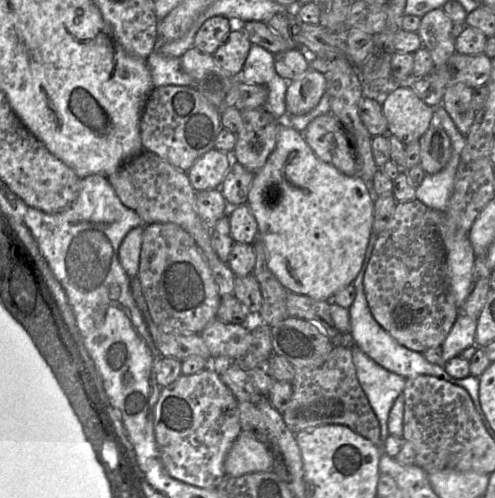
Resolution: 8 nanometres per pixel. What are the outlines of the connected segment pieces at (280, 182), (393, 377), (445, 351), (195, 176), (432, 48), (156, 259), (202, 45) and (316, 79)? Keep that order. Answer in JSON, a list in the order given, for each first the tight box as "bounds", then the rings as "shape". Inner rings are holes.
[{"bounds":[246,121,379,301],"shape":[[[279,121],[279,131],[275,148],[269,155],[264,166],[255,173],[246,204],[249,206],[257,221],[258,238],[263,242],[266,248],[268,267],[279,282],[293,293],[305,295],[318,301],[330,301],[338,291],[353,283],[361,269],[369,239],[373,231],[374,200],[378,196],[379,195],[376,195],[372,189],[371,191],[369,190],[368,186],[359,175],[347,176],[332,165],[320,160],[306,143],[301,132],[289,126],[286,121]]]},{"bounds":[352,345,406,452],"shape":[[[356,345],[352,348],[353,362],[356,368],[358,381],[367,396],[367,399],[378,418],[380,424],[380,437],[382,442],[381,450],[383,452],[383,444],[389,435],[388,432],[388,418],[390,410],[396,400],[396,398],[403,393],[406,384],[406,378],[392,373],[374,360],[372,360],[368,355],[366,355],[362,350],[360,350]]]},{"bounds":[441,312,477,363],"shape":[[[460,312],[448,336],[441,345],[444,363],[456,356],[460,356],[462,351],[476,344],[476,328],[477,318],[469,317]]]},{"bounds":[187,148,233,192],"shape":[[[215,148],[200,156],[187,172],[189,181],[196,192],[219,189],[233,162],[232,152]]]},{"bounds":[417,9,455,68],"shape":[[[441,9],[431,10],[421,17],[417,31],[423,47],[430,53],[435,68],[442,66],[455,51],[452,37],[454,23]]]},{"bounds":[137,224,221,334],"shape":[[[177,224],[144,226],[137,277],[151,318],[163,331],[200,334],[216,319],[221,296],[210,267],[191,235]]]},{"bounds":[194,16,236,55],"shape":[[[224,16],[208,18],[197,31],[194,38],[194,47],[199,51],[213,55],[227,39],[236,23]]]},{"bounds":[285,69,327,115],"shape":[[[309,69],[301,77],[288,81],[285,107],[288,115],[304,115],[319,103],[327,90],[325,75]]]}]

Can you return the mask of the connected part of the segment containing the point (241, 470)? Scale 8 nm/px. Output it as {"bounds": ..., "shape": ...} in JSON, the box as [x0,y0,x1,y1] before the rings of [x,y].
{"bounds":[224,430,274,476],"shape":[[[241,430],[224,461],[228,476],[271,471],[273,467],[274,457],[269,447],[253,433],[244,430]]]}

